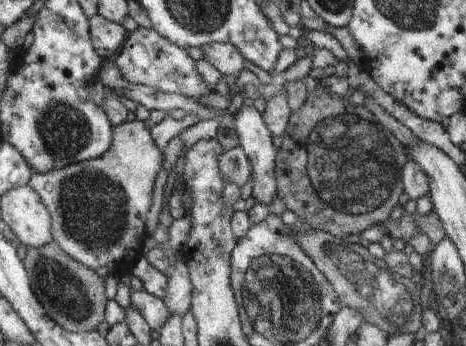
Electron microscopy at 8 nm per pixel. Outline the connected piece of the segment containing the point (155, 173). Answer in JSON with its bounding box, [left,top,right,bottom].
[28,120,163,279]

